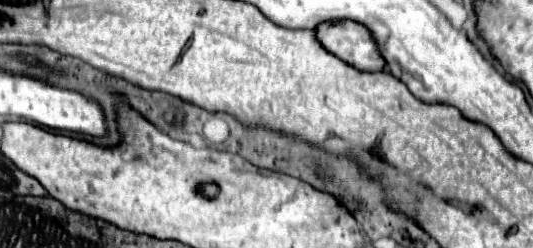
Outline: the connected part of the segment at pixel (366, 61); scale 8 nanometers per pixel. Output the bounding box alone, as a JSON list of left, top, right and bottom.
[315,21,385,71]

